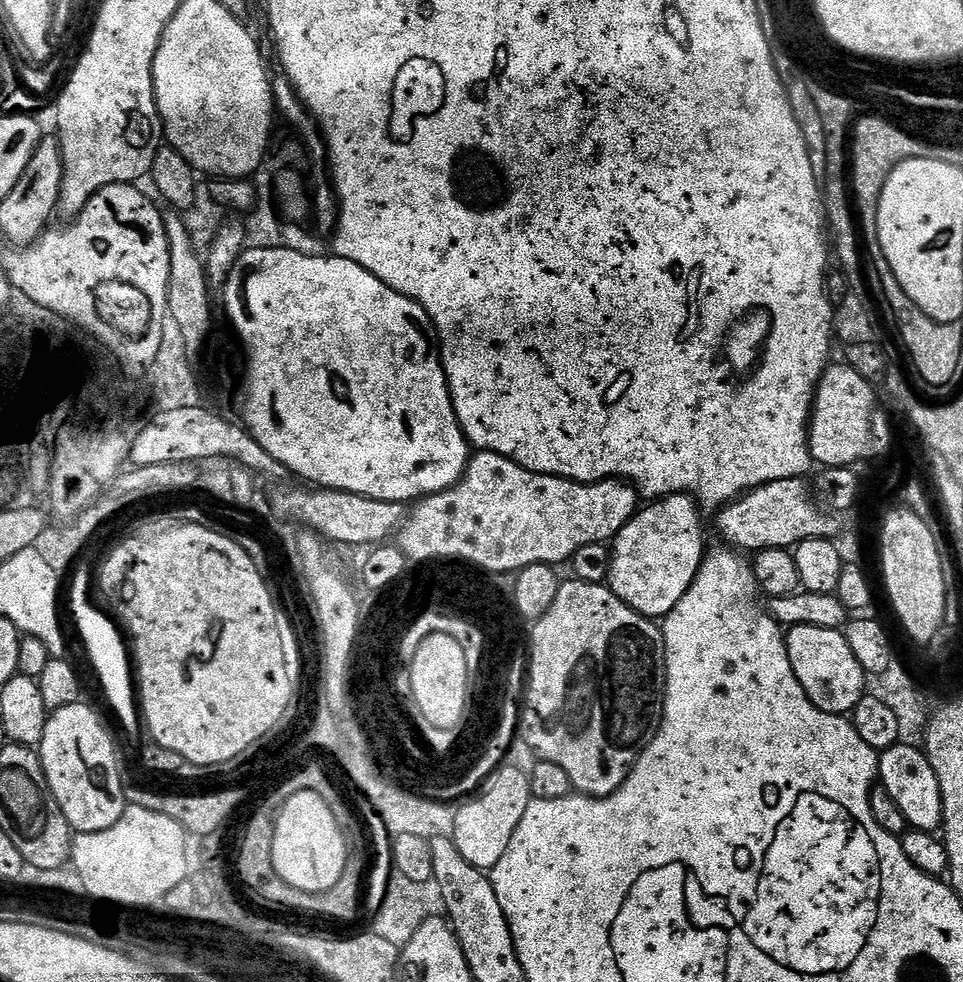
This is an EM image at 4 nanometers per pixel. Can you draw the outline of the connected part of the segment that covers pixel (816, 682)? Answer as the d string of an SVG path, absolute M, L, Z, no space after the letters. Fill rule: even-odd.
M794 626L787 629L786 639L790 666L794 666L794 674L802 690L806 690L810 702L814 702L818 710L835 716L851 713L866 695L866 677L862 666L858 666L858 658L854 658L843 631L822 630L822 626Z

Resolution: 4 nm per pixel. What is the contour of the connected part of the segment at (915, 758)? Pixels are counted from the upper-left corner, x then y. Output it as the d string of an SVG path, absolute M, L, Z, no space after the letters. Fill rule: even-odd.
M901 742L878 756L878 780L887 791L898 810L905 815L909 826L927 832L936 832L944 823L944 807L940 783L930 766L927 755L912 744ZM921 752L921 753L920 753Z

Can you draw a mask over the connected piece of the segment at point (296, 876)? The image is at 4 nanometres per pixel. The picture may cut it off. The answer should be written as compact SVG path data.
M293 792L275 817L274 870L290 886L307 892L325 892L342 878L348 861L348 841L327 799L316 792Z

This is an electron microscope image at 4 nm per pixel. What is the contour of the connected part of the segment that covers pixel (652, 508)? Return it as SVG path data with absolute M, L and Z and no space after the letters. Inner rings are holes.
M678 492L675 496L666 496L651 501L649 508L641 507L635 516L622 526L616 539L611 541L612 565L606 581L616 597L638 614L649 618L663 618L682 602L682 594L692 588L696 575L706 555L704 548L704 524L700 521L702 509L695 496L687 492Z

